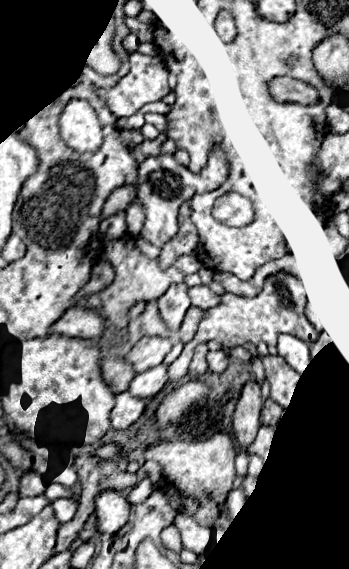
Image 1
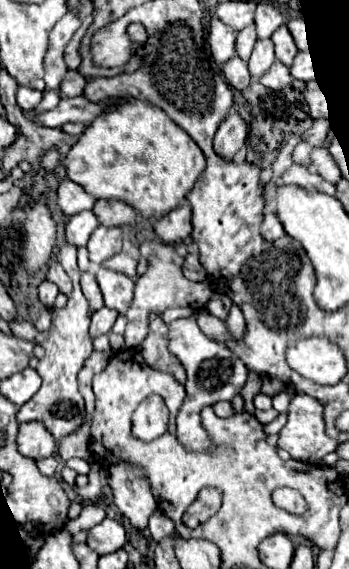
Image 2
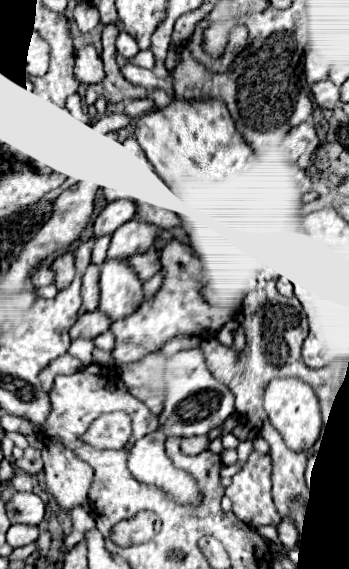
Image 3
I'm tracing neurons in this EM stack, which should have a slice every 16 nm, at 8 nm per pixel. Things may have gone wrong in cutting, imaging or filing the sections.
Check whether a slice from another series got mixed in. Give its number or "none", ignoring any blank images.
none

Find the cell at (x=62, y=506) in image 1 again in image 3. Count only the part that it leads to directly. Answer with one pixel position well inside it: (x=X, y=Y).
(x=125, y=46)

